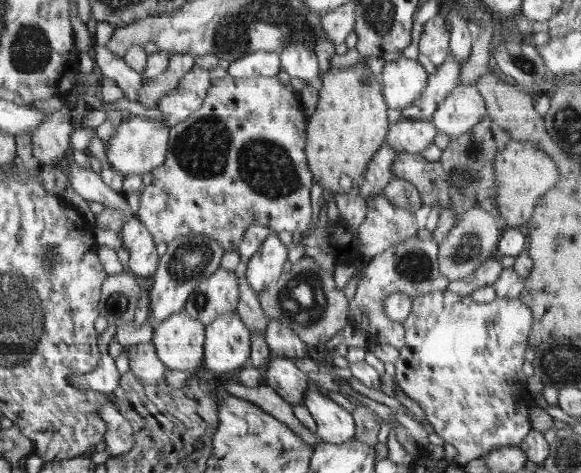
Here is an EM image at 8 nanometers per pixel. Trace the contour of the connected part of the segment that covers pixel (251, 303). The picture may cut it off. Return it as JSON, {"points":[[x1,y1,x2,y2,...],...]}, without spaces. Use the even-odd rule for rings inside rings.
{"points":[[240,262,236,269,236,274,240,279,241,303,237,308,237,314,244,320,250,328,251,333,262,333,266,336,268,322,270,318,264,313,261,306,259,293,257,293,246,278,247,266]]}

